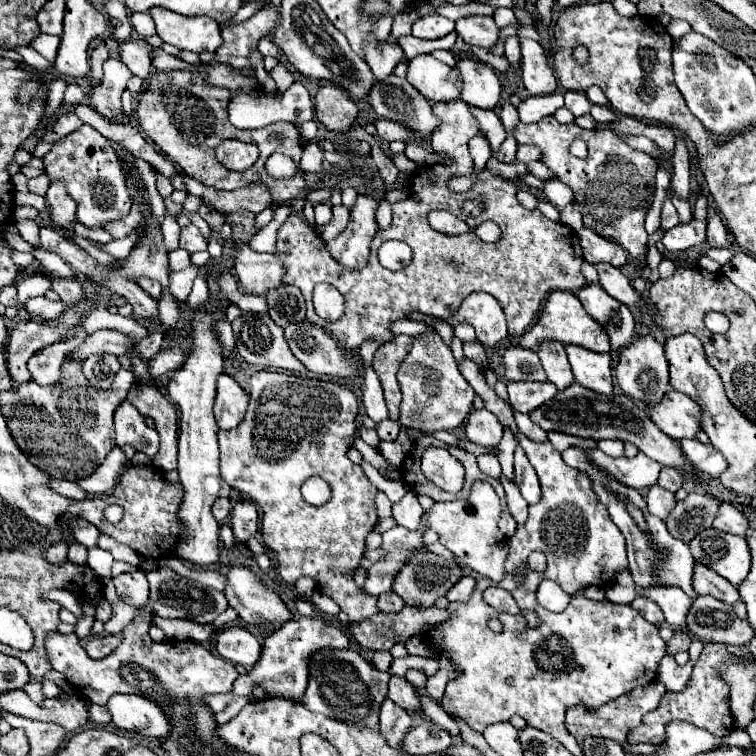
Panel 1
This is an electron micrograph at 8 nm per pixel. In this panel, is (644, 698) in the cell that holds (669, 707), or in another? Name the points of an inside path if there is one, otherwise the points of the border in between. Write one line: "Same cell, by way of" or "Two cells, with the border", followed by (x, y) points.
Two cells, with the border (627, 744), (629, 729), (632, 726), (640, 725), (645, 715), (656, 710), (667, 691)

